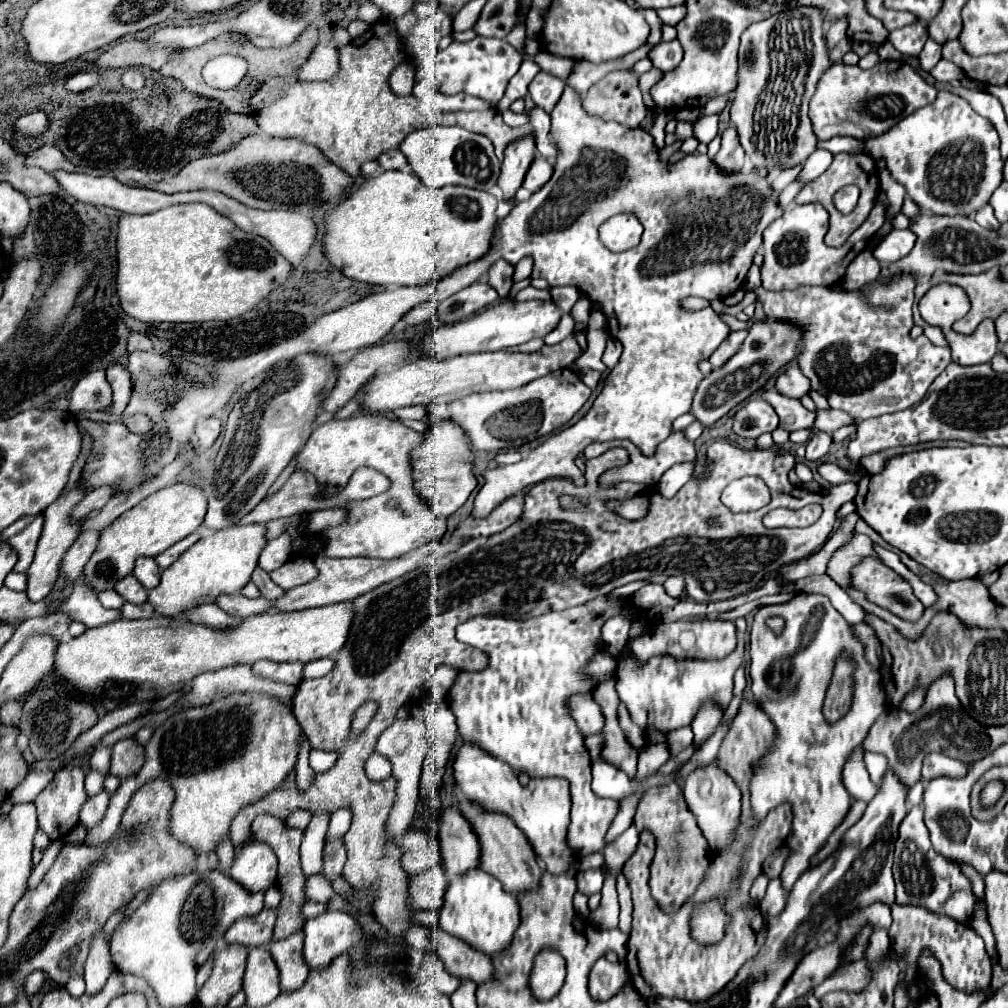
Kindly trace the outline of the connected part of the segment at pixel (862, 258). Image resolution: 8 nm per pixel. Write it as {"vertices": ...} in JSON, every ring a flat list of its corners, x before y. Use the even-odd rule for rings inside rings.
{"vertices":[[864,250,862,254,858,254,852,264,848,266,848,272,842,280,842,286,844,290,858,290,862,288,864,284,868,284,870,280,878,278,881,271,881,264,870,250],[870,264,872,264,872,270,870,270]]}

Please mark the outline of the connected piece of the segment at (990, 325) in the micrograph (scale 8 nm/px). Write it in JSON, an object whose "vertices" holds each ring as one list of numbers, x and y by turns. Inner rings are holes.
{"vertices":[[994,320,980,322,980,326,970,336,956,334,950,328,944,330,944,336,948,338,948,346,954,354,954,362,962,366,990,362,992,356,998,352,998,336,994,330]]}

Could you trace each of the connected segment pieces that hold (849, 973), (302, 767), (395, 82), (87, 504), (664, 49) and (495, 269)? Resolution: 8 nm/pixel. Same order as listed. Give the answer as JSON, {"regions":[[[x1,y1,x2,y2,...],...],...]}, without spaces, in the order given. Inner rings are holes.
{"regions":[[[852,960,842,964,840,968,834,970,832,976,828,976,820,986,816,986,814,996,820,1000,826,992,832,990,850,990,850,992,858,992,868,984,868,970,866,970,866,962,864,960]],[[302,734,298,764,296,764,296,782,298,782,298,788,302,788,302,790,308,788,314,778,314,770,308,766,308,752,310,752,310,742,308,742,306,734]],[[400,64,398,68,394,68,392,76,390,76,390,84,392,90,398,96,408,96,412,94,412,86,414,86,414,68,410,64]],[[100,486,100,490,90,490,88,496,84,496,84,500,76,506,72,516,86,518,92,510,100,510,110,498,112,498,112,490,104,490,104,486]],[[678,40,660,42,660,44,656,44,656,46,650,50,648,58,652,60,652,64,654,64,658,70,668,72,668,70,672,70,672,68,676,68,676,66,680,64,680,60,682,60,682,46,680,46]],[[498,260,488,272,488,286,492,286,500,298,504,298,512,286,512,272,514,266,510,266,504,260]]]}

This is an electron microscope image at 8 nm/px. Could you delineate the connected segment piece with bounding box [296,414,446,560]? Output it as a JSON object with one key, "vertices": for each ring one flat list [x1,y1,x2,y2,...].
{"vertices":[[360,414,354,418,346,418,346,420,330,420,322,426,318,426,312,432,312,438,308,438,306,446,300,450,298,454,298,464,296,468,308,470,316,476,316,480,320,482,320,486,332,486,332,488,342,488,346,486,348,478,352,476,354,470,358,470,360,466,368,466,374,468,378,472,382,472,386,478,390,478,392,488,382,496,370,498,370,500,362,500,362,502,354,502,348,508,348,520,342,526,336,528,328,528,326,532,322,532,324,538,324,546,322,550,318,550,316,554,324,554,324,556,336,556,336,558,344,558,344,556,368,556,368,558,398,558,402,554,408,554,410,550,430,542,430,530,438,528,438,538,434,538,434,542,442,540,446,534,446,520,438,518,438,514,434,514,434,510,430,510,430,506,416,496,414,486,412,486,412,450,416,446,420,446,420,442,424,442,424,434,414,432,410,428,406,428,400,420,390,420,382,414]]}

